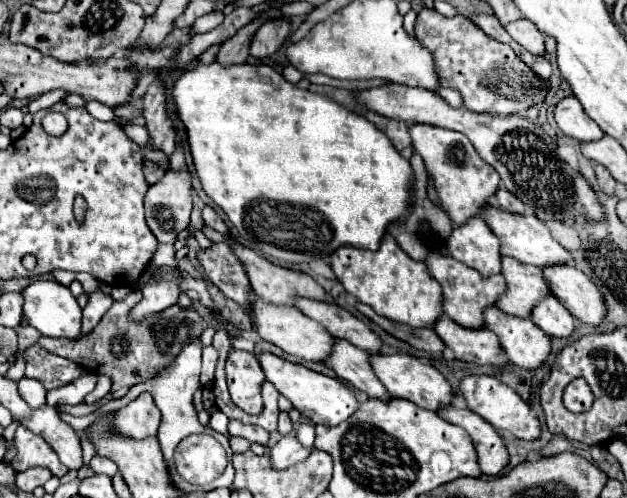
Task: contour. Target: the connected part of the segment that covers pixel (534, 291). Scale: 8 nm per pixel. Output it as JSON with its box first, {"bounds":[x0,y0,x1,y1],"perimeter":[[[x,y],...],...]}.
{"bounds":[497,257,549,317],"perimeter":[[[501,257],[501,275],[507,281],[505,293],[497,299],[497,307],[515,317],[529,317],[533,305],[549,293],[539,267],[521,265],[513,257]]]}

